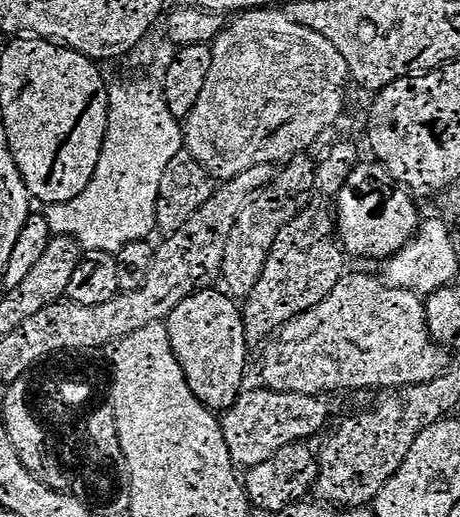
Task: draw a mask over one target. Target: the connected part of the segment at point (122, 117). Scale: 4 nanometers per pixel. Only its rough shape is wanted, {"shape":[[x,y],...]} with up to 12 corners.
{"shape":[[162,82],[110,84],[96,172],[52,236],[117,253],[156,230],[184,150]]}

